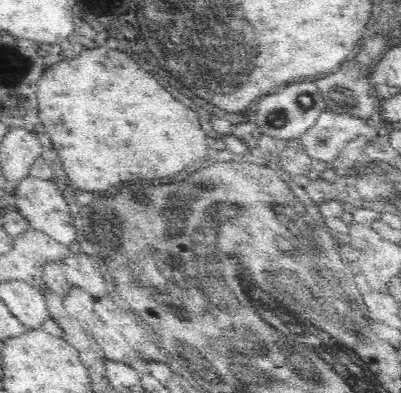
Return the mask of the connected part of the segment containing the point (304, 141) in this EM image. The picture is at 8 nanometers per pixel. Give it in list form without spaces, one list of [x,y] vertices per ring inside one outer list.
[[[322,111],[311,129],[307,129],[299,140],[313,161],[323,161],[334,167],[343,167],[339,163],[341,150],[357,137],[367,138],[369,127],[365,119],[349,114]]]

